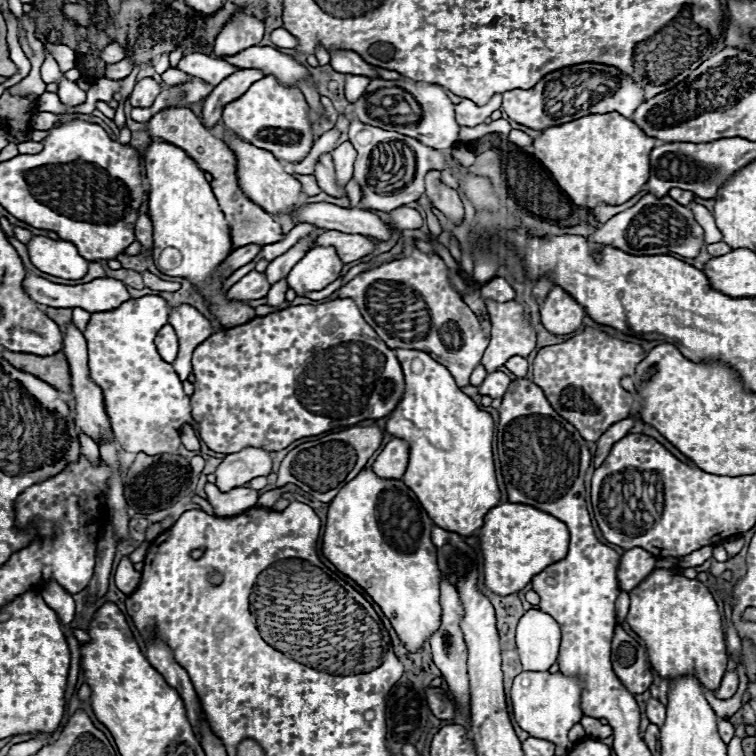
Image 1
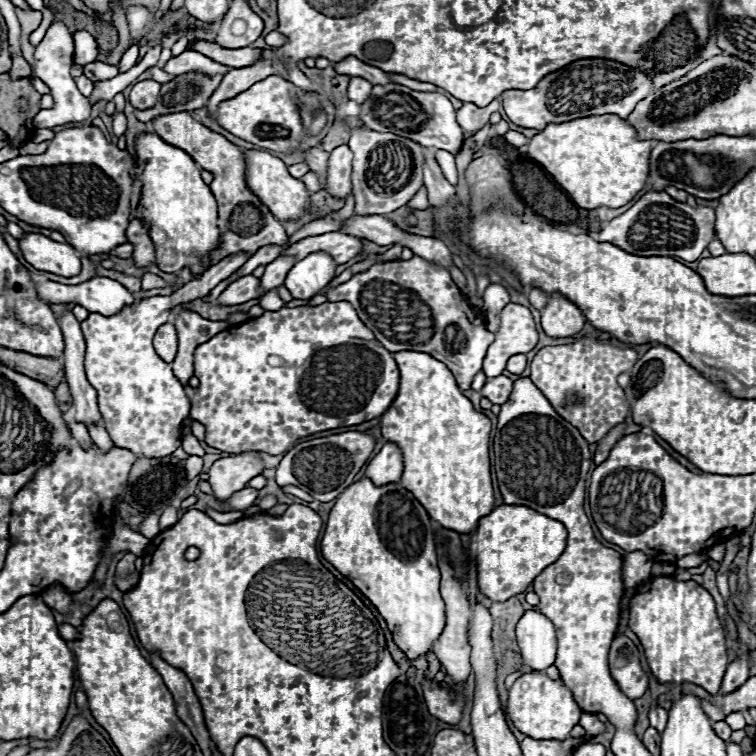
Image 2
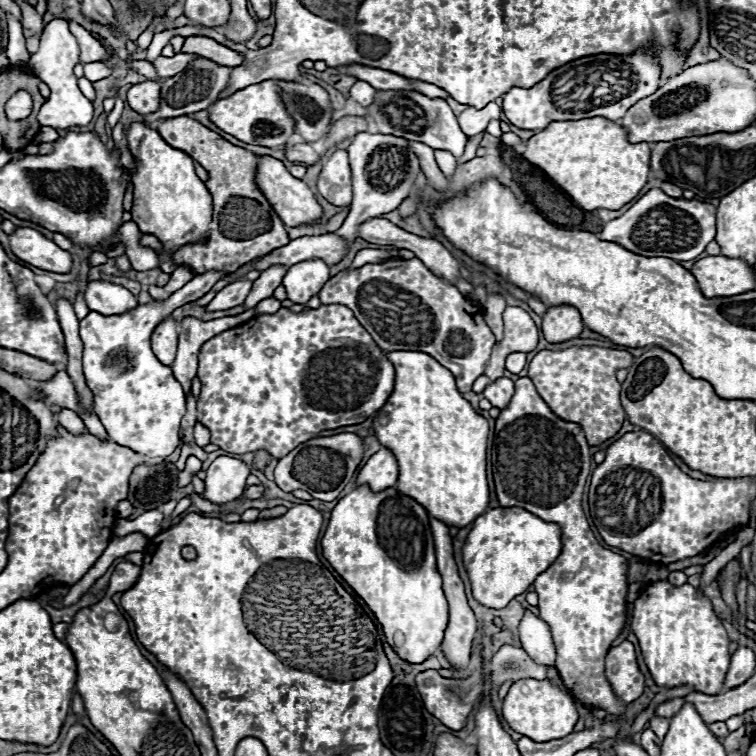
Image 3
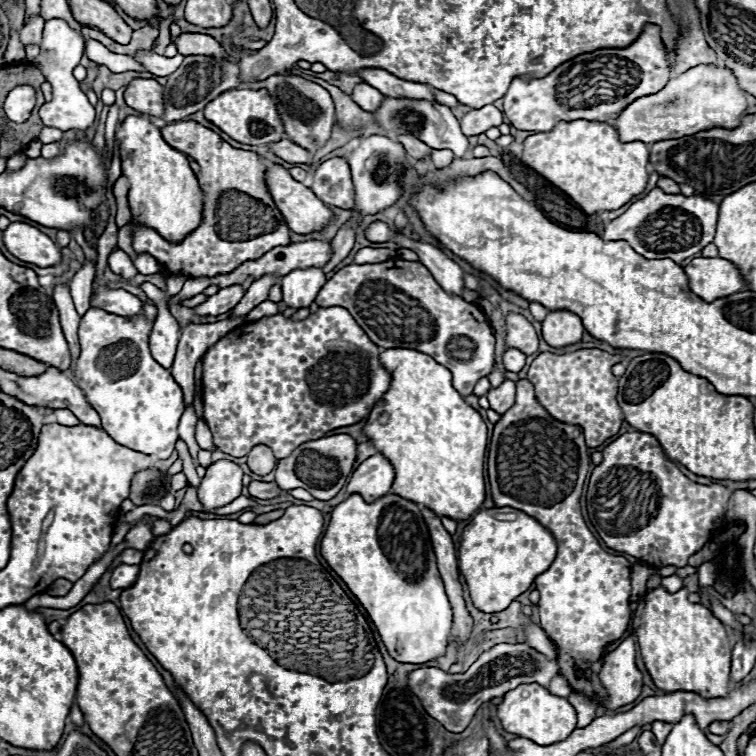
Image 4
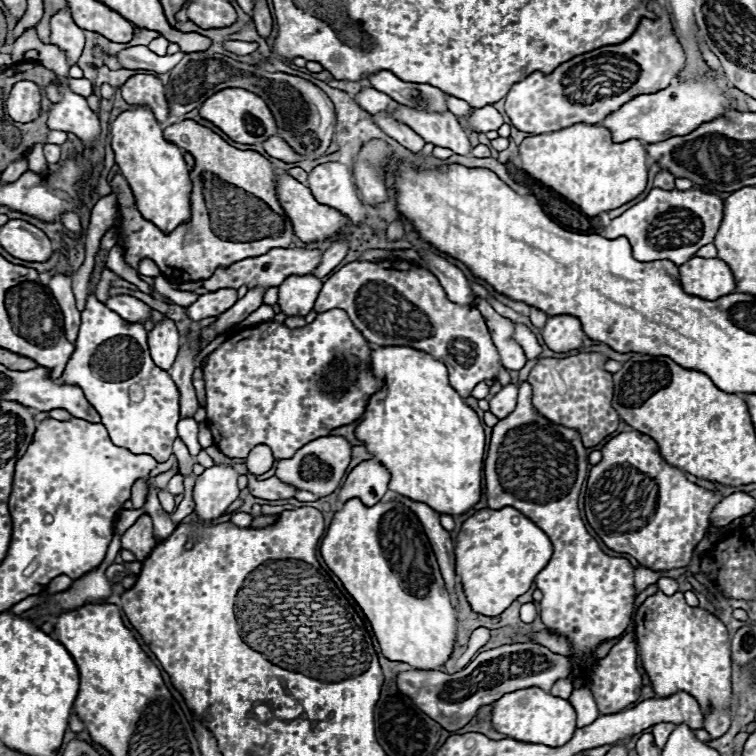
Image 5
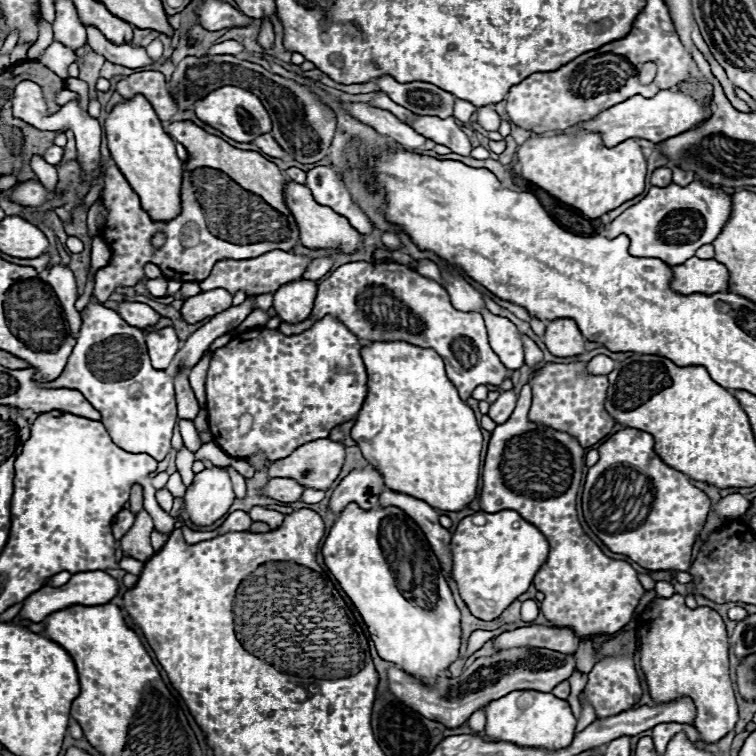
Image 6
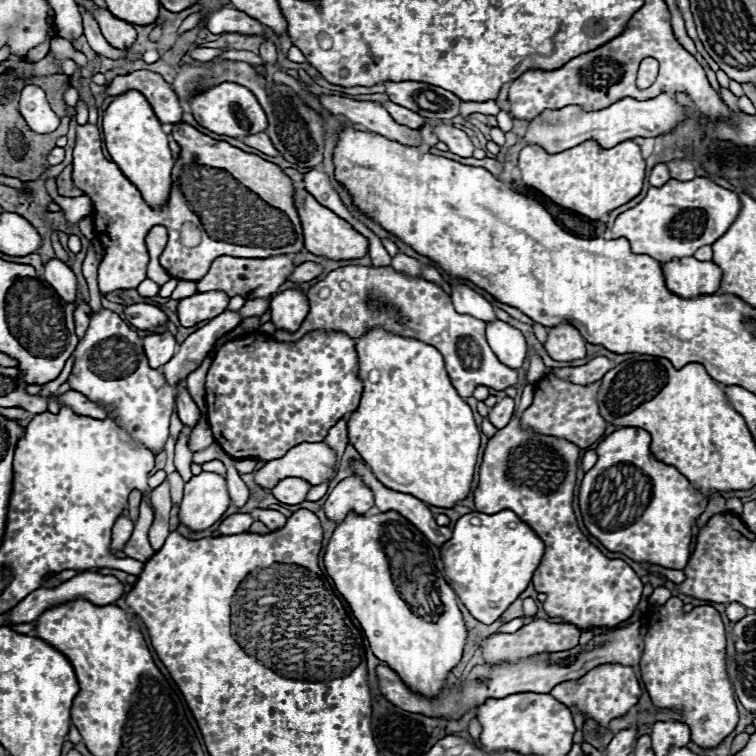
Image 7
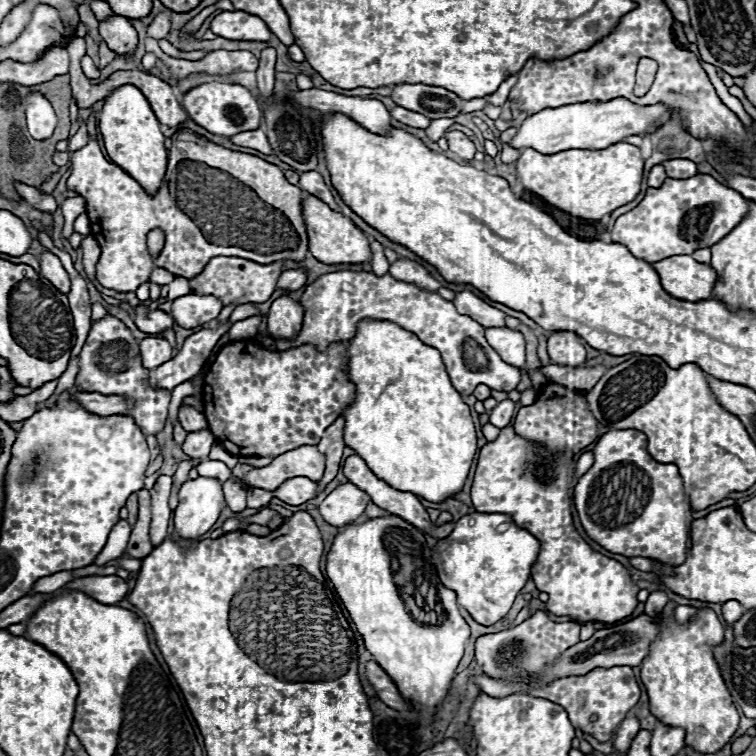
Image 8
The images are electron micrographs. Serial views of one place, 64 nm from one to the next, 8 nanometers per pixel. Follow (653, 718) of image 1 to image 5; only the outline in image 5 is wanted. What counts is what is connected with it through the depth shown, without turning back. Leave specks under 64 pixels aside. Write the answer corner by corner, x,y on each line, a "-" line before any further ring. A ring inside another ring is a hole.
660,722
660,724
654,724
650,730
654,734
654,740
656,740
656,746
658,748
664,748
668,736
672,734
672,730
676,728
676,724
666,724
666,722

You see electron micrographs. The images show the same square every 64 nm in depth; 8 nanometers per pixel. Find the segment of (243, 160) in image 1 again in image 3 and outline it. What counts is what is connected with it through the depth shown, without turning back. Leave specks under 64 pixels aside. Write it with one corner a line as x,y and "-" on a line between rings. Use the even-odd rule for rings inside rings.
258,156
258,166
254,174
256,186
266,196
266,200
272,204
274,212
280,216
280,220
286,226
300,226
300,224
316,224
322,218
322,206
316,202
312,190
298,178
294,178
282,160
276,160
272,156

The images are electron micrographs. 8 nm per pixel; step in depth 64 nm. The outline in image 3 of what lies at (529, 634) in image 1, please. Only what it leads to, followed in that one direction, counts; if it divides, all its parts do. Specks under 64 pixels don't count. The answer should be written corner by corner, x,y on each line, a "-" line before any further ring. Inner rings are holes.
526,610
518,626
518,634
520,634
522,648
528,652
528,656
532,656
532,660
536,660
536,664
544,664
544,666
554,664
556,648
552,642
552,632
548,624
540,620
540,616

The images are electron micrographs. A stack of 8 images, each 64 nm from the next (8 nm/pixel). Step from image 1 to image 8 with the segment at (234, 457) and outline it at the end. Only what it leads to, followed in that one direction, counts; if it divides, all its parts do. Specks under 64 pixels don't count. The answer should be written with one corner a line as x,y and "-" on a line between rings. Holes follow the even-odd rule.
210,476
188,480
180,488
180,504
174,510
174,528
180,538
198,538
218,520
224,502
222,482

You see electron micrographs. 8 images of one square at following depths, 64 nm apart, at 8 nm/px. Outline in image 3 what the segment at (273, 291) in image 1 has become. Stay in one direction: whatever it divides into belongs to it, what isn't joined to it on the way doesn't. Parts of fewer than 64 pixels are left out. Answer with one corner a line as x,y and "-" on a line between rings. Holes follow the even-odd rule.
274,296
264,298
264,300
256,306
256,310
258,310
260,314
264,314
264,312
278,312
280,308
282,308
282,302
280,302
280,300
276,300

